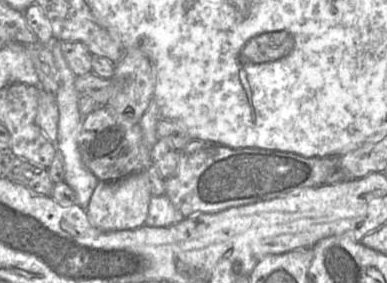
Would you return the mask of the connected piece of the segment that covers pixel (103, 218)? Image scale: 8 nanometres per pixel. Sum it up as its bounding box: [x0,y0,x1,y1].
[86,173,151,232]

